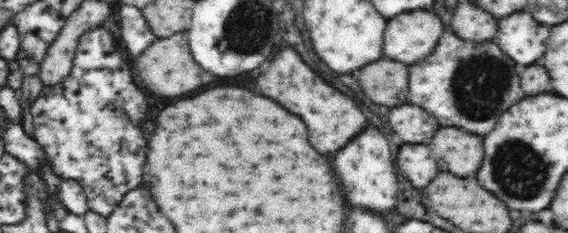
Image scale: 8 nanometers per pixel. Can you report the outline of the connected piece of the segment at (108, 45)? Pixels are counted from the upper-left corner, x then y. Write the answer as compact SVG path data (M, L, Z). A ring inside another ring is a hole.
M107 26L85 31L76 45L77 51L69 75L53 87L43 86L39 97L30 105L33 138L43 149L53 173L63 180L77 180L87 196L88 209L107 217L129 190L141 186L147 145L141 131L141 121L149 115L149 105L141 91L141 84L136 76L133 77L134 71L129 69L117 51L115 39Z

